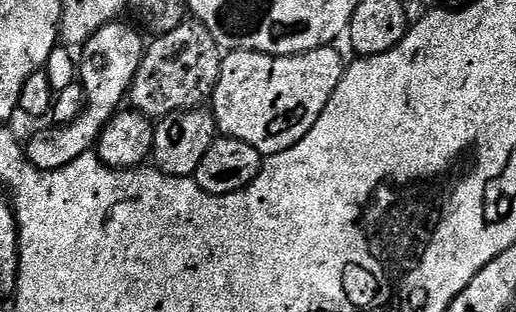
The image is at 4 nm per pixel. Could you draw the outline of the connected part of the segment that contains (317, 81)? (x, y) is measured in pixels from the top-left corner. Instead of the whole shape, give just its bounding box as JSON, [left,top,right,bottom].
[209,47,345,155]

